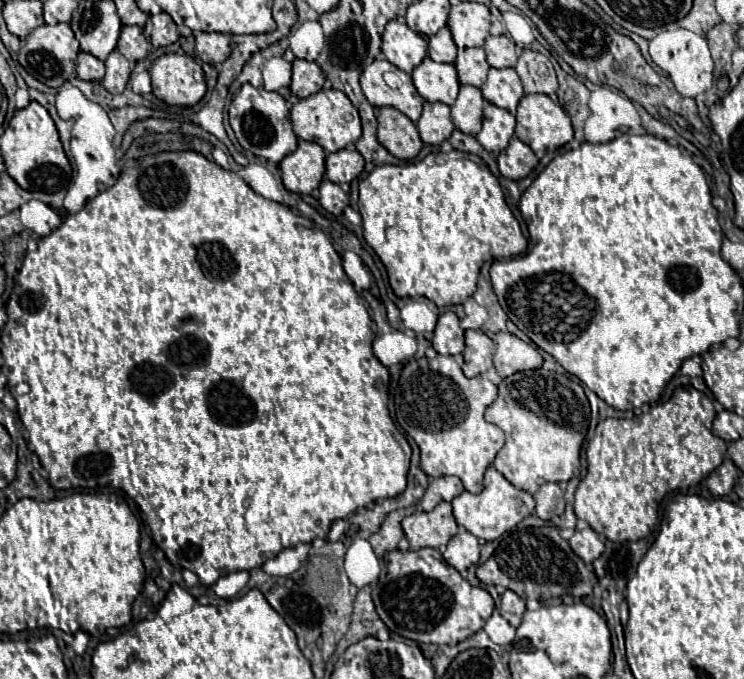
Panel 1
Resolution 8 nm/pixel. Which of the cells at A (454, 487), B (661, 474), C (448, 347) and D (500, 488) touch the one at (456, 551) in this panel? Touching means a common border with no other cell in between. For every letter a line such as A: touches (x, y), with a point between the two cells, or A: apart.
A: apart
B: apart
C: apart
D: touches (469, 532)

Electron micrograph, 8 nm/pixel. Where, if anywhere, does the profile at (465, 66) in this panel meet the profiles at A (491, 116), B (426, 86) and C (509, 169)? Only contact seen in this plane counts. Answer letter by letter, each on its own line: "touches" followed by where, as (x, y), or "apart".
A: apart
B: touches (457, 74)
C: apart

